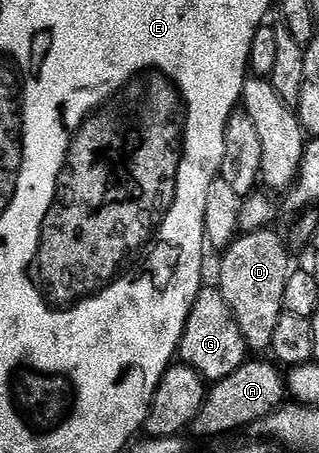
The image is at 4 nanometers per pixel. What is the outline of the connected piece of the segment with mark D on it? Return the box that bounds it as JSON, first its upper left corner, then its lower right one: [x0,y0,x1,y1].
[219,229,291,353]

